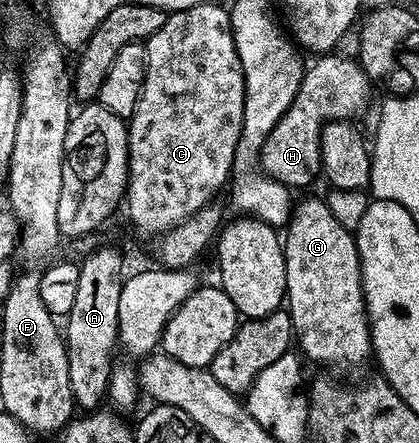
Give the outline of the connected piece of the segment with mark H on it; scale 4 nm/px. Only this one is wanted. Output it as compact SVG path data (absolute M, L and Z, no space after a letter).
M328 52L322 53L316 60L318 62L314 66L310 65L306 69L301 87L291 104L291 108L287 108L287 112L281 117L279 124L275 124L275 128L271 128L271 134L265 138L261 153L261 169L290 188L309 186L322 173L320 132L325 122L356 119L356 114L363 113L365 105L369 102L371 79L366 76L365 70L356 57L346 56L340 52Z

